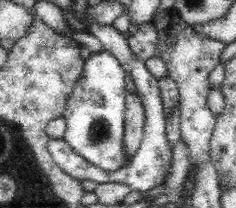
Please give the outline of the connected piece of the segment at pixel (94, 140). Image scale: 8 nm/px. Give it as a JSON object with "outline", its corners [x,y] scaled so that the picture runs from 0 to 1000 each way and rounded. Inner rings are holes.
{"outline":[[[458,245],[394,255],[360,284],[356,351],[305,428],[267,543],[280,567],[271,673],[360,769],[445,827],[521,788],[521,601],[534,524],[542,370],[508,298]]]}

